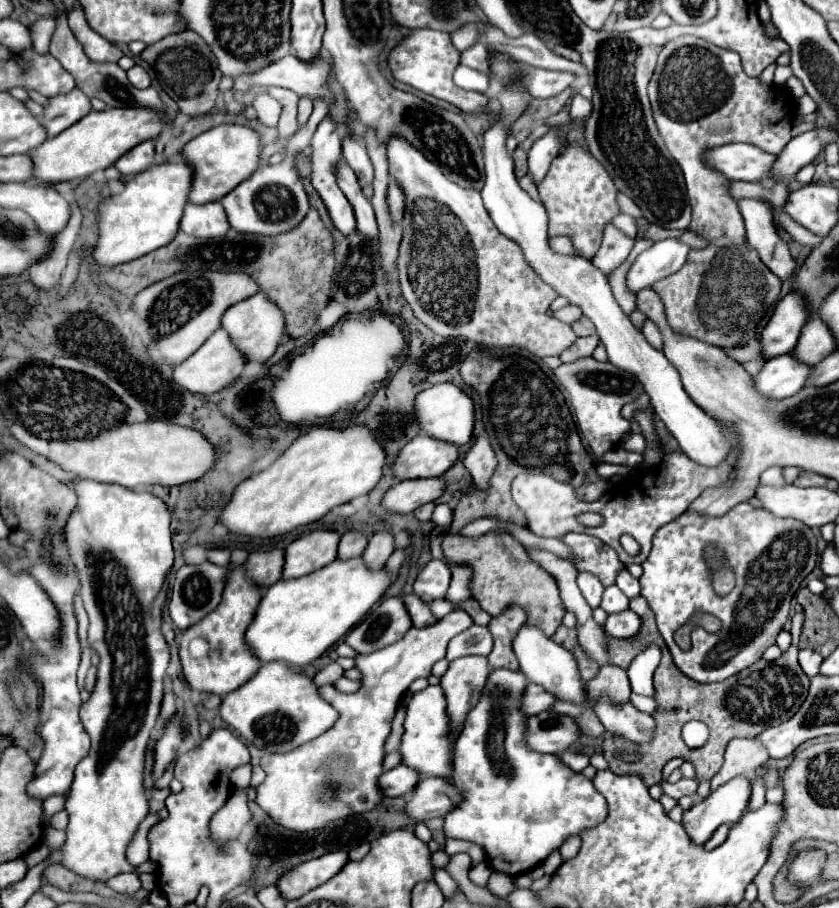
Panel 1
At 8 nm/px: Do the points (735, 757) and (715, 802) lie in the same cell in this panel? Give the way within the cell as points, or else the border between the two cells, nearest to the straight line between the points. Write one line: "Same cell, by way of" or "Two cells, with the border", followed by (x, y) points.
Two cells, with the border (711, 790), (717, 789), (720, 785), (725, 785), (737, 776), (746, 776), (753, 782)

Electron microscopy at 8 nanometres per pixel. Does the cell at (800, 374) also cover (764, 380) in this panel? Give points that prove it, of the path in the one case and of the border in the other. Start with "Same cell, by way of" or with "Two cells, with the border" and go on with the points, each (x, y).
Same cell, by way of (782, 375)

